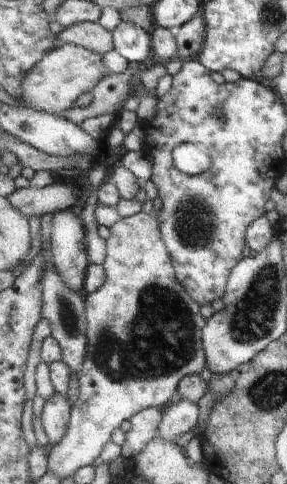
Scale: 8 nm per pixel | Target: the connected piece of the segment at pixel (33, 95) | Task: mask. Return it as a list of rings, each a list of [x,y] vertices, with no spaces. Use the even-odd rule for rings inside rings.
[[[66,43],[49,52],[42,62],[38,62],[30,70],[25,85],[22,86],[22,98],[19,100],[32,110],[62,115],[72,108],[78,96],[92,92],[98,86],[98,82],[102,82],[102,78],[109,75],[108,71],[102,62],[102,54],[78,44]]]

